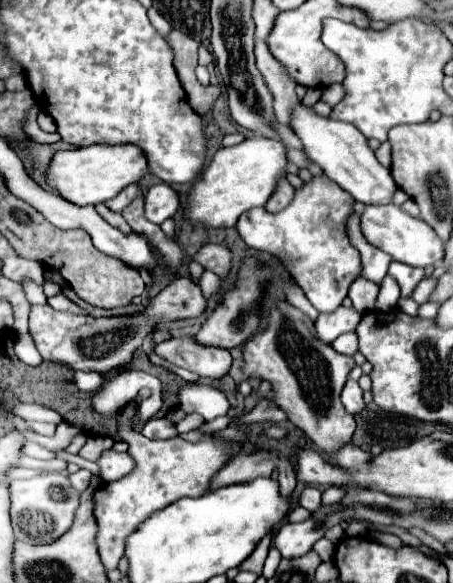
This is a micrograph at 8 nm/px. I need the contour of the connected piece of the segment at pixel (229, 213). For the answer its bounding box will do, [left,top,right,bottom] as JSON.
[187,137,287,227]

